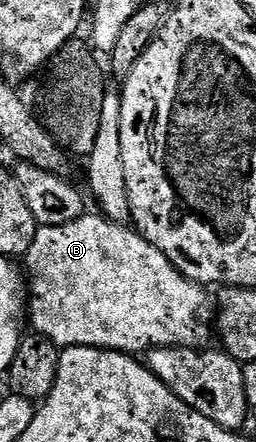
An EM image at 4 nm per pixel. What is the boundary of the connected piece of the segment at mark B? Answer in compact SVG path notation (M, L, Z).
M95 211L84 213L81 219L73 223L65 223L61 227L49 227L48 225L36 228L35 238L29 247L25 258L25 281L29 286L29 325L34 332L39 333L45 339L49 339L60 347L69 345L80 345L81 347L93 347L94 349L112 349L118 353L128 355L143 355L149 349L156 349L157 346L169 347L170 345L183 345L187 349L201 349L210 346L213 341L213 329L209 324L210 311L207 311L207 293L204 286L196 285L189 280L153 243L149 243L141 234L135 232L134 228L118 221L110 221L107 217Z

